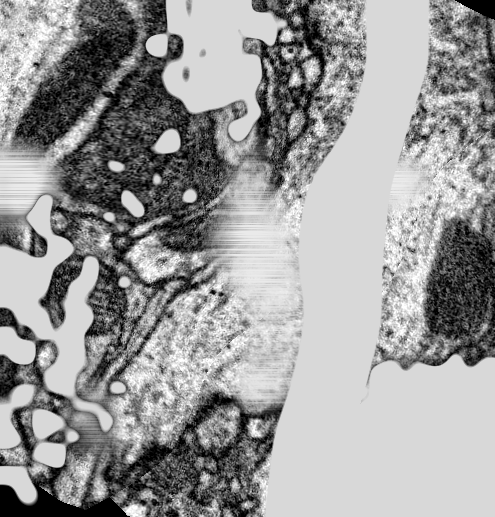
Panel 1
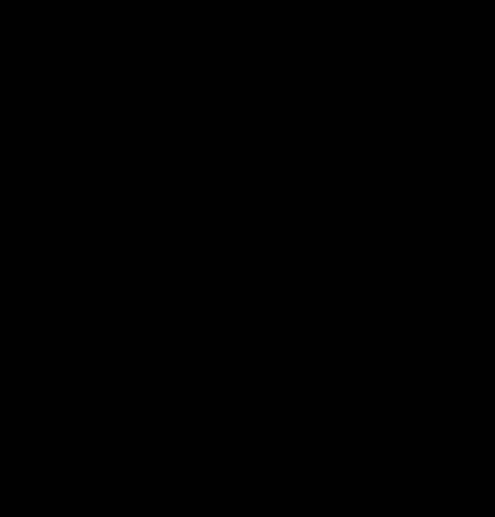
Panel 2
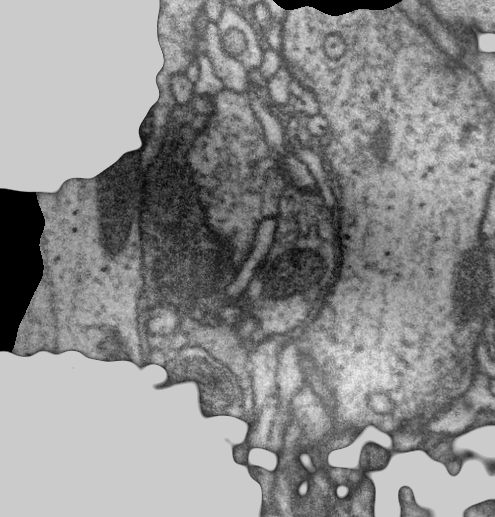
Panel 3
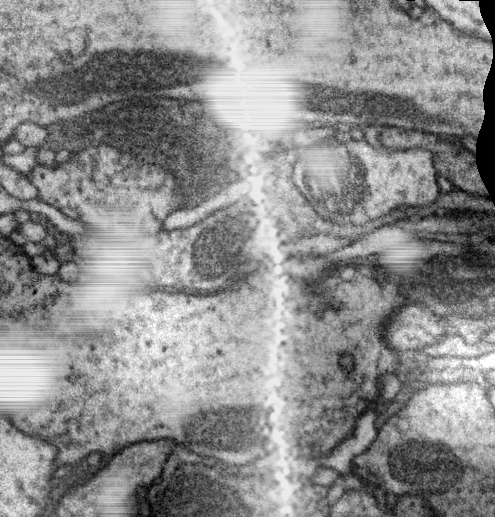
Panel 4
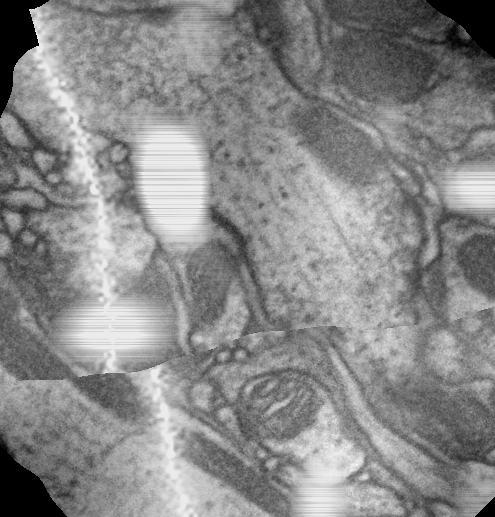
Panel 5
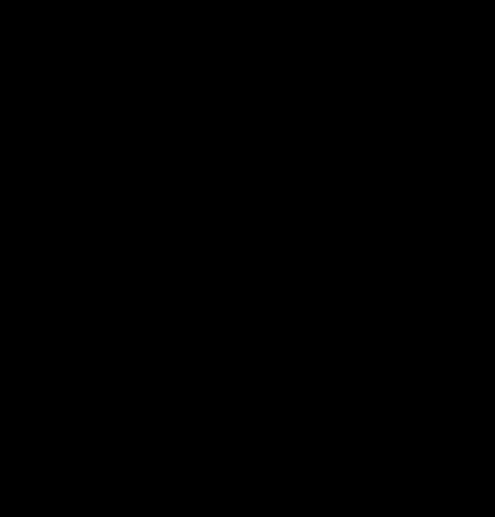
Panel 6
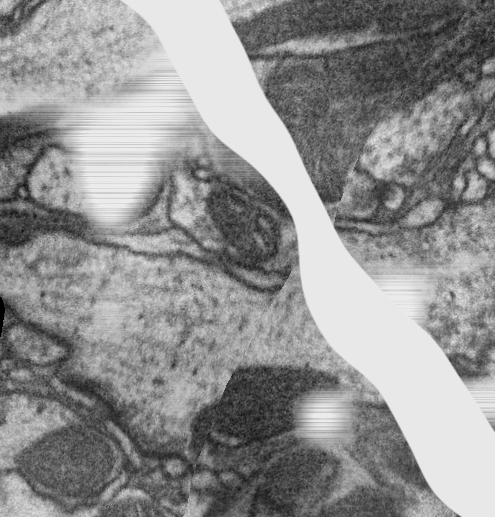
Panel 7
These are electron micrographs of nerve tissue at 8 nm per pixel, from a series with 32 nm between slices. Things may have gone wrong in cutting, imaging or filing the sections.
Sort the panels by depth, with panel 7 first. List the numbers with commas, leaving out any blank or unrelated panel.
7, 1, 5, 4, 3

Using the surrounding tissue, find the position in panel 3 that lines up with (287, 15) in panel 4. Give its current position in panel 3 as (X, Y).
(36, 338)

